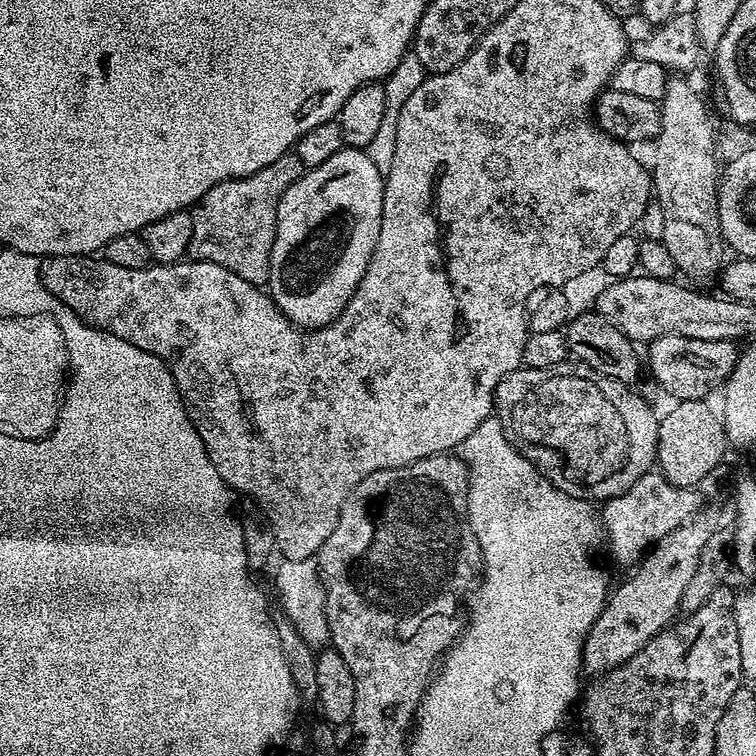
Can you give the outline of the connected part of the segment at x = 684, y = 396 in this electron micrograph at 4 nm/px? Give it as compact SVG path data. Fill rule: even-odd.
M663 336L651 341L647 345L648 362L646 358L646 368L652 371L654 379L660 383L660 388L664 392L669 392L673 401L681 400L702 400L709 394L712 387L727 380L736 365L738 348L731 340L695 340L694 338L682 338L681 336Z

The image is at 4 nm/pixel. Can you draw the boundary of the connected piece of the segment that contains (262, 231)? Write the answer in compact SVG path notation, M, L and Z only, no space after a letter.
M289 150L282 158L274 158L270 166L262 166L249 176L234 176L230 180L218 182L191 209L192 233L188 247L191 259L214 262L234 274L238 274L246 282L257 286L267 285L270 270L270 254L276 237L276 219L278 218L278 202L282 194L294 182L304 175L304 164L297 158L295 151Z

